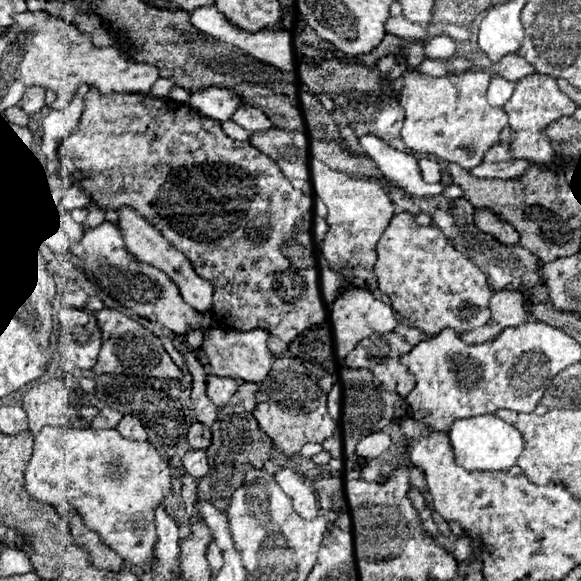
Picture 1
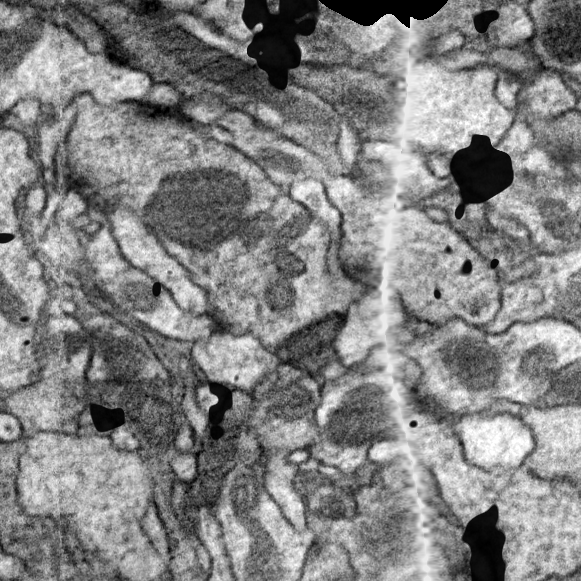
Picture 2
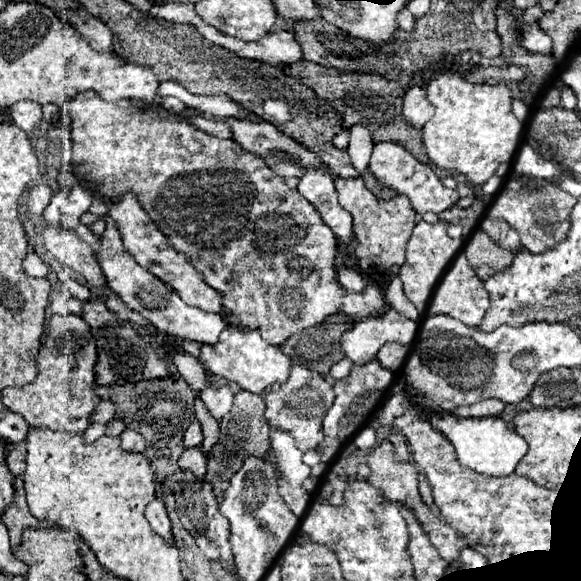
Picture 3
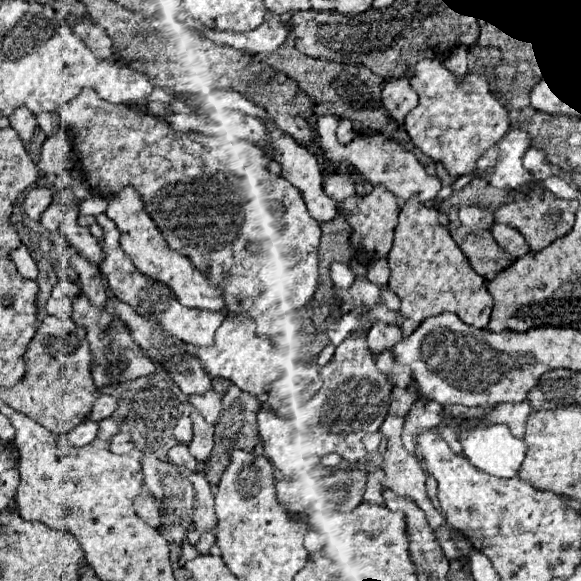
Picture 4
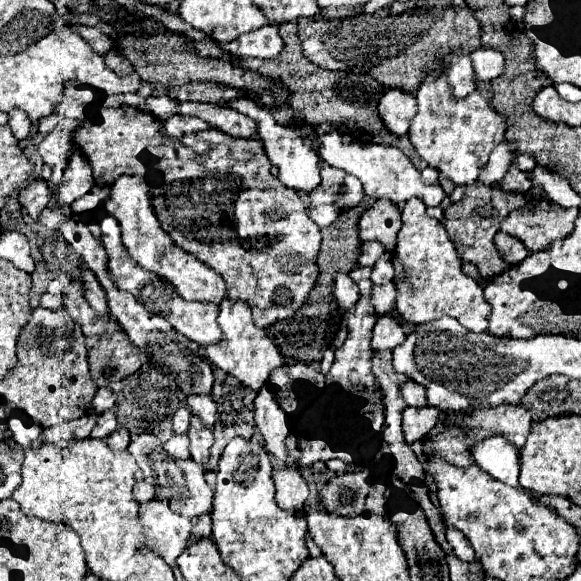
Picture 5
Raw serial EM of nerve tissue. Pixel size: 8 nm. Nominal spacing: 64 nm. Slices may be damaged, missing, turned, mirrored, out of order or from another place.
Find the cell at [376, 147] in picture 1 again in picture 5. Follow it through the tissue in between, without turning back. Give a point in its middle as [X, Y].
[386, 174]

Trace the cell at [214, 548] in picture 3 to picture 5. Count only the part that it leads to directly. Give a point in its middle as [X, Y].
[202, 526]

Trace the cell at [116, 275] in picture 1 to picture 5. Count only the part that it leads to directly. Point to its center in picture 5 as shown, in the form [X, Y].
[198, 321]

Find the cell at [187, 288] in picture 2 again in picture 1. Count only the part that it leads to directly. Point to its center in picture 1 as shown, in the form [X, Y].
[145, 242]

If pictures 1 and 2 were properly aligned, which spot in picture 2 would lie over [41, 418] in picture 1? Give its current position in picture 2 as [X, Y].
[35, 424]

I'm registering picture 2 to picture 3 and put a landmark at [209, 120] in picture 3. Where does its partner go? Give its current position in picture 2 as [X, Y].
[204, 123]

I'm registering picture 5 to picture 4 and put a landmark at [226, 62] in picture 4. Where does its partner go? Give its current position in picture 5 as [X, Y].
[228, 67]

